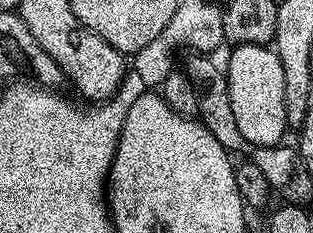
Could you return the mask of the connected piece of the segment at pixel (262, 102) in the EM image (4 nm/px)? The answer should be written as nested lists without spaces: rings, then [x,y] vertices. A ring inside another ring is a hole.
[[[241,45],[235,47],[232,52],[227,59],[227,65],[225,64],[225,76],[237,128],[241,129],[241,134],[246,141],[252,142],[255,146],[282,144],[285,139],[283,134],[288,134],[289,128],[285,117],[285,73],[281,69],[281,61],[277,53],[270,46],[261,45]]]

